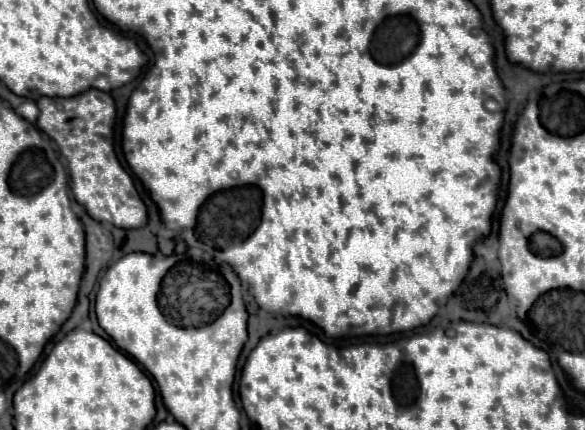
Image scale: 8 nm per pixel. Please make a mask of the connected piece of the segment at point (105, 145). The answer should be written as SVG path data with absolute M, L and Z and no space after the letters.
M89 89L85 93L79 93L79 95L67 97L67 99L63 99L63 97L39 97L37 107L39 107L37 127L57 143L59 153L69 163L69 179L71 179L71 191L73 191L75 201L81 203L87 209L87 213L99 223L111 223L111 225L121 227L121 229L143 227L147 223L145 205L143 205L137 189L133 187L131 175L121 167L121 163L115 155L115 147L113 147L115 103L113 103L111 95L107 95L105 91Z

